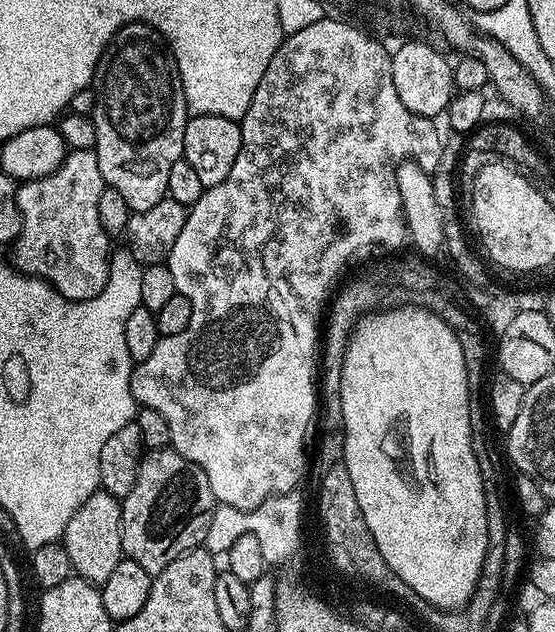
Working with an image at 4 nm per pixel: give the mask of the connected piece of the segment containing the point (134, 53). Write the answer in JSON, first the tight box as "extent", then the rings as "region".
{"extent":[91,23,191,212],"region":[[[128,23],[126,27],[119,28],[112,41],[105,46],[91,86],[95,93],[95,109],[91,116],[97,138],[95,150],[99,173],[106,187],[117,190],[126,199],[130,212],[159,205],[159,201],[168,196],[167,177],[175,161],[185,154],[183,133],[185,122],[191,118],[173,50],[153,27],[146,23]]]}

